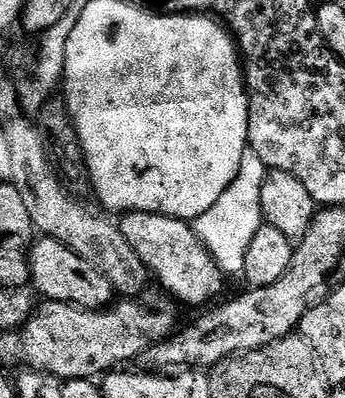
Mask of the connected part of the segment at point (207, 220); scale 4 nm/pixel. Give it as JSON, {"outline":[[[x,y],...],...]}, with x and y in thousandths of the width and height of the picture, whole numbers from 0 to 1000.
{"outline":[[[716,372],[707,402],[696,402],[696,432],[684,432],[684,452],[661,462],[649,492],[638,492],[638,503],[626,503],[626,513],[614,513],[603,533],[559,550],[562,588],[597,616],[600,633],[626,653],[646,691],[699,691],[719,613],[730,613],[730,593],[742,593],[742,583],[765,563],[754,523],[754,472],[765,472],[774,435],[765,402],[754,402],[736,377]]]}

